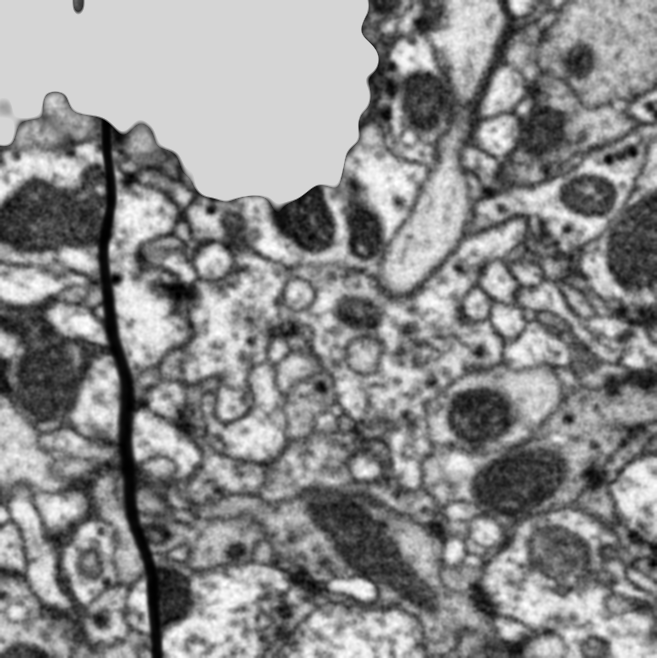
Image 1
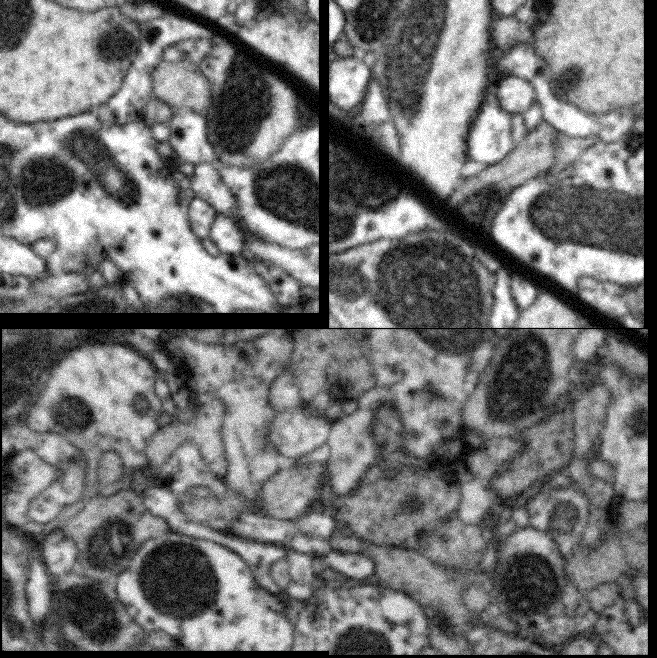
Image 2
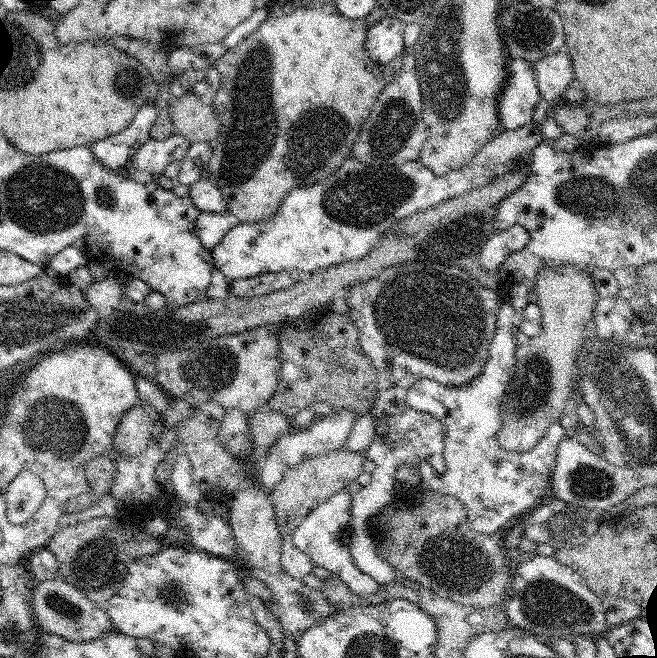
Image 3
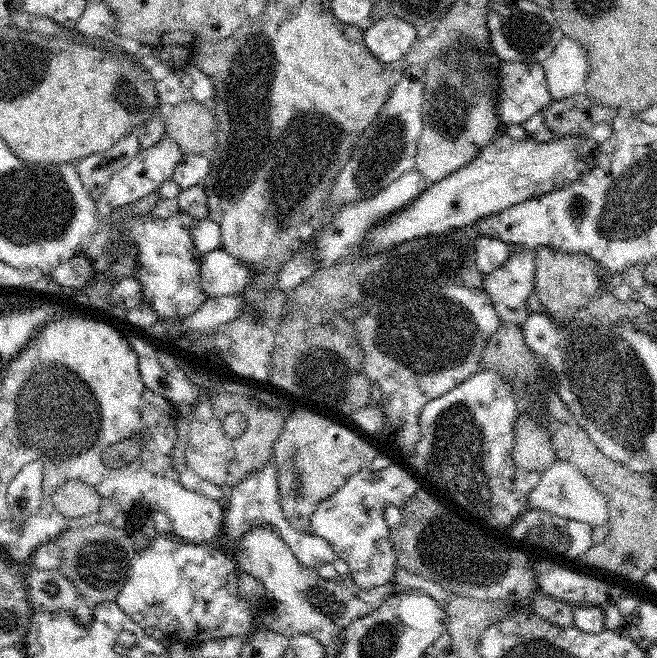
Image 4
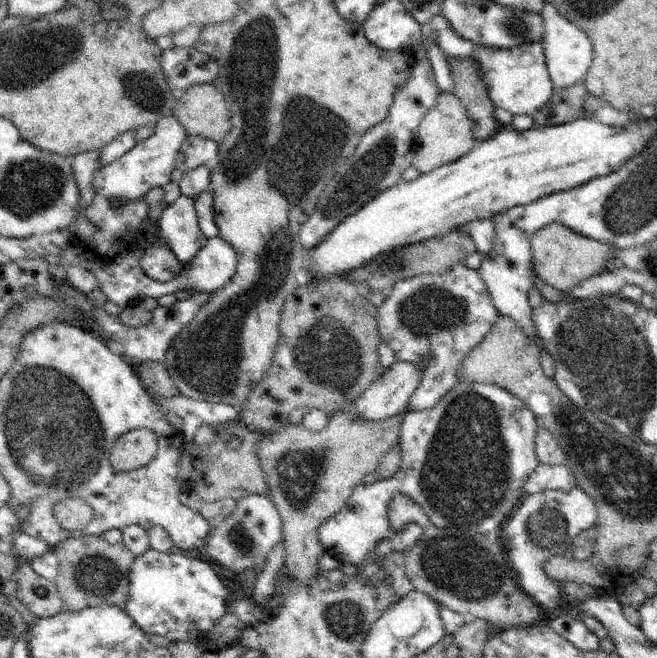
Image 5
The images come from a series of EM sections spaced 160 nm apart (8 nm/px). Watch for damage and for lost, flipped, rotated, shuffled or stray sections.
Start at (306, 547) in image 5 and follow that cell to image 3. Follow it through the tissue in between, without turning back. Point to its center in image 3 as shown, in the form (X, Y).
(310, 485)

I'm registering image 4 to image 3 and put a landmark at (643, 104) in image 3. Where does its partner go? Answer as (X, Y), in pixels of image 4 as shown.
(641, 109)

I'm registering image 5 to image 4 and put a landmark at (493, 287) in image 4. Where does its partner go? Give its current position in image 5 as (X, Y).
(498, 276)

